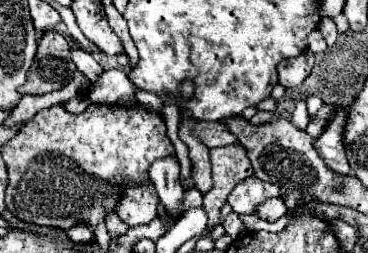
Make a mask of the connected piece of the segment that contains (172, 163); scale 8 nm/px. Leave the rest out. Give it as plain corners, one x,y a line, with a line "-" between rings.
166,156
164,160
156,160
156,164
152,164
150,168
150,176
162,204
170,214
176,216
182,206
182,194
184,194
178,180
178,158

